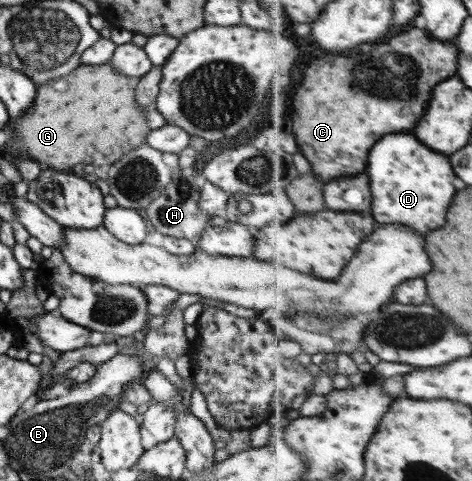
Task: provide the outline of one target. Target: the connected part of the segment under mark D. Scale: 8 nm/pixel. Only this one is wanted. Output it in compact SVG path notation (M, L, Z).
M390 134L370 152L370 180L372 180L372 212L378 224L408 224L416 226L418 234L438 230L446 224L448 206L456 194L456 174L450 160L424 146L416 136Z

